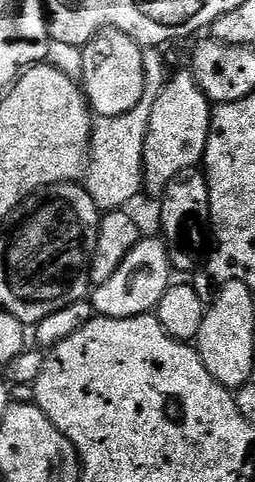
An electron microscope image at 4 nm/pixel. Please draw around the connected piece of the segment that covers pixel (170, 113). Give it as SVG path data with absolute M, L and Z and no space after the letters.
M189 71L168 76L149 115L143 152L143 187L149 194L162 195L180 177L198 170L209 139L213 105Z

